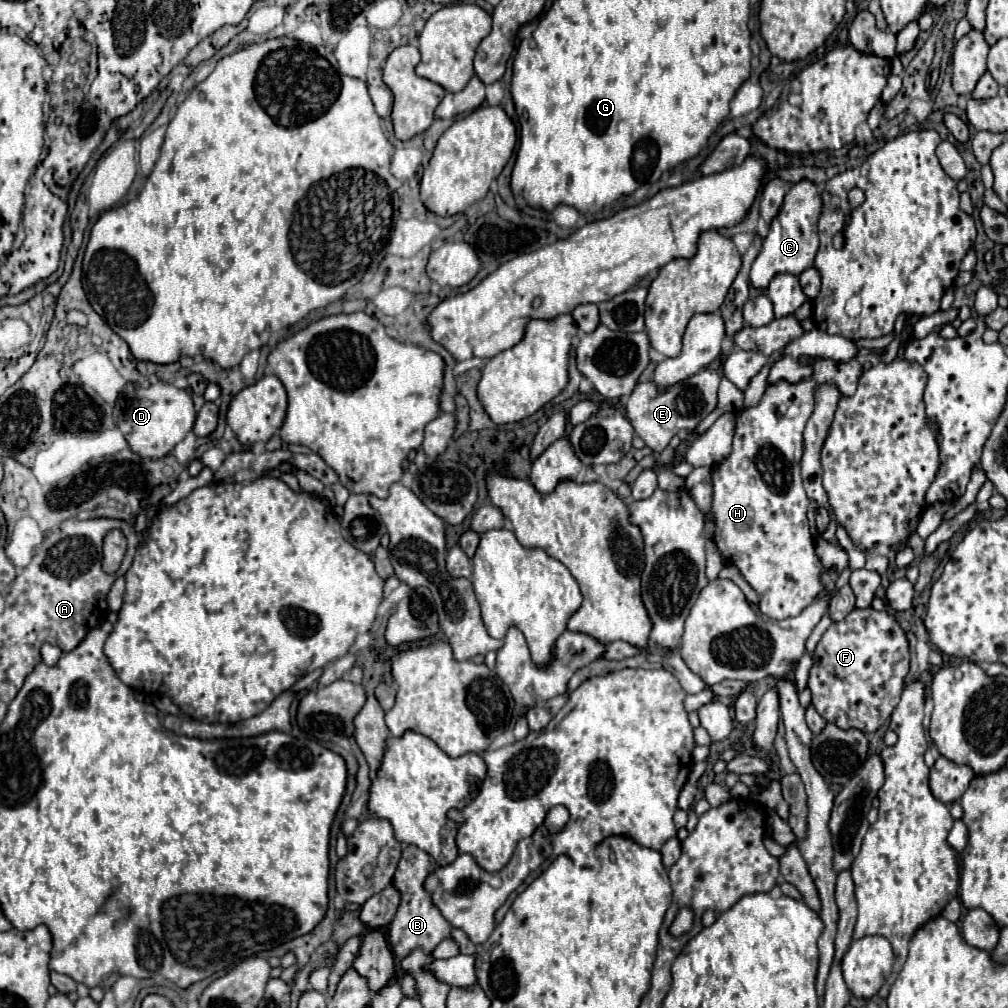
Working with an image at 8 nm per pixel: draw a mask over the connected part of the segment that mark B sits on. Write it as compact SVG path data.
M406 846L402 852L402 858L398 862L398 868L394 872L392 884L394 888L400 892L400 906L396 916L390 922L388 928L388 944L394 952L394 956L408 956L412 950L420 948L426 954L432 954L432 950L450 936L450 922L440 914L440 910L432 904L430 894L424 888L424 882L428 878L428 874L432 874L438 868L436 860L426 854L424 850L416 848L416 846Z

